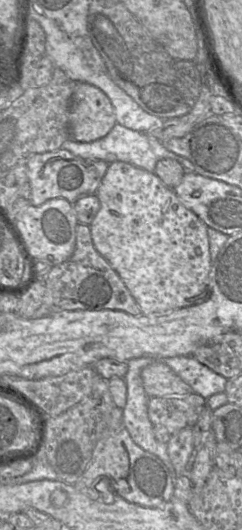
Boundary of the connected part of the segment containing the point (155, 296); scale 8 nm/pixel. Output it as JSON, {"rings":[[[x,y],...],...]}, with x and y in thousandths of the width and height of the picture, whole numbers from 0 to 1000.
{"rings":[[[504,304],[450,308],[434,330],[393,364],[413,392],[368,425],[401,475],[488,515],[554,560],[587,594],[632,594],[686,587],[826,574],[872,557],[860,426],[769,392],[715,357],[686,351],[632,325]]]}

